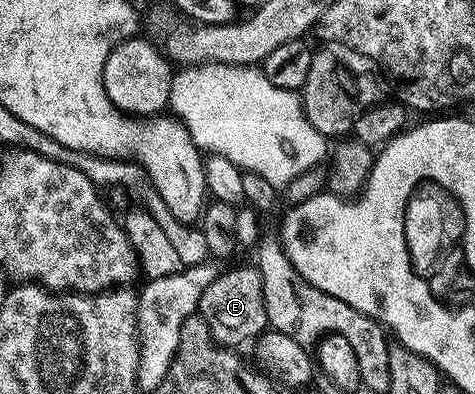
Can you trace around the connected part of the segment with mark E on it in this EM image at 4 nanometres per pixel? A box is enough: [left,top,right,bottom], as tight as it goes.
[197,267,268,347]

